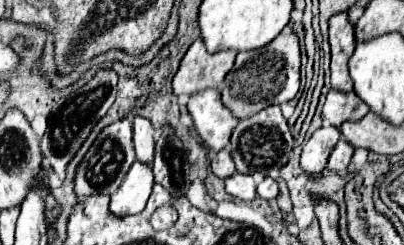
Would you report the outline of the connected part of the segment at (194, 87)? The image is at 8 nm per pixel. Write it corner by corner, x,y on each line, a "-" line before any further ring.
196,39
186,51
178,73
174,75
172,87
176,95
192,95
202,89
216,89
222,85
226,73
232,69
236,59
234,49
226,49
210,55
202,43

